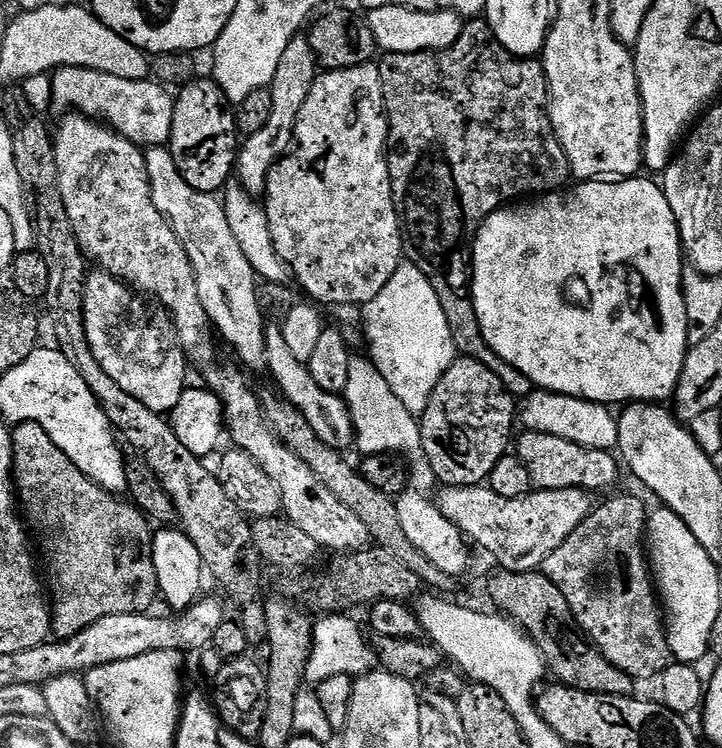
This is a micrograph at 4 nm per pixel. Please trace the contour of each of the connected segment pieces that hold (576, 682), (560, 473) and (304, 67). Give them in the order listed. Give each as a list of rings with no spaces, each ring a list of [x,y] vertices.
[[[497,571],[497,576],[488,584],[488,596],[497,604],[499,611],[503,615],[513,619],[525,632],[528,633],[528,639],[533,640],[538,646],[538,650],[544,655],[544,662],[549,673],[556,675],[555,679],[566,685],[567,688],[577,688],[583,692],[590,694],[614,694],[615,696],[633,695],[634,681],[631,676],[625,674],[622,670],[618,670],[618,666],[614,666],[610,661],[600,653],[599,648],[589,646],[587,643],[576,644],[577,633],[575,631],[568,632],[568,627],[573,627],[572,611],[566,602],[566,598],[562,598],[562,590],[558,590],[558,586],[554,586],[554,582],[550,582],[550,578],[546,578],[539,571],[535,572],[505,572]]]
[[[521,431],[514,440],[514,455],[526,466],[530,474],[530,482],[533,489],[545,492],[546,490],[570,490],[571,488],[581,488],[583,492],[599,494],[607,488],[612,488],[616,484],[616,479],[622,473],[622,464],[619,459],[607,448],[583,448],[574,442],[566,442],[566,438],[558,438],[554,434],[545,432]]]
[[[297,34],[282,53],[278,71],[274,73],[270,85],[274,102],[274,110],[270,110],[270,119],[266,121],[266,126],[262,126],[262,130],[258,130],[258,134],[247,137],[238,148],[234,172],[238,177],[239,187],[245,188],[251,196],[263,197],[270,170],[293,147],[296,115],[302,110],[302,106],[306,106],[306,94],[310,94],[317,75],[318,65],[307,35]]]

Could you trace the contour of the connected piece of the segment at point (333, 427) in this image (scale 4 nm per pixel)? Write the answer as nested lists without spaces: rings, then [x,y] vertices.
[[[269,323],[265,327],[264,337],[266,338],[267,371],[272,372],[273,378],[276,379],[276,384],[280,387],[279,395],[289,400],[300,411],[302,418],[310,422],[310,430],[314,430],[314,434],[318,434],[318,438],[326,442],[326,446],[337,450],[345,450],[344,448],[348,447],[351,449],[356,442],[356,428],[352,425],[350,410],[343,395],[330,394],[322,390],[318,382],[314,382],[307,363],[296,360],[290,346],[286,346],[286,338],[279,323]]]

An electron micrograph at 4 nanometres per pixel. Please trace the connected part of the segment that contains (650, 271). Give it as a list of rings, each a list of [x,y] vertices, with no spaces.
[[[620,178],[615,182],[603,179],[577,183],[572,193],[557,190],[532,198],[525,208],[505,206],[496,209],[480,225],[470,253],[470,291],[476,321],[486,338],[486,342],[514,370],[518,370],[530,382],[545,392],[557,392],[563,396],[573,396],[589,400],[595,404],[627,406],[634,403],[660,404],[668,402],[676,395],[678,378],[682,374],[684,356],[688,353],[686,305],[683,301],[683,270],[686,256],[680,243],[680,227],[676,224],[674,210],[666,202],[666,194],[659,183],[641,178]]]

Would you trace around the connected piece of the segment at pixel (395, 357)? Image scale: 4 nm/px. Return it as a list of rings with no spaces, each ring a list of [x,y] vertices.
[[[402,262],[398,270],[394,270],[394,278],[386,282],[382,294],[371,300],[369,304],[363,305],[364,332],[368,335],[367,355],[374,366],[386,378],[390,390],[398,397],[398,402],[410,410],[410,414],[417,418],[423,417],[428,399],[434,394],[434,386],[450,370],[450,366],[458,359],[458,353],[454,346],[454,338],[450,334],[450,326],[446,322],[446,314],[442,310],[442,302],[438,302],[438,294],[432,283],[418,270],[416,264]]]

